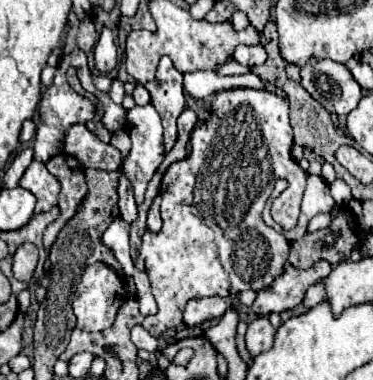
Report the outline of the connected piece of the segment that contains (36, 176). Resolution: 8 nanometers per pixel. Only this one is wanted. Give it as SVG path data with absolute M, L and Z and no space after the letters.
M33 161L23 173L19 185L37 197L35 213L49 211L53 205L57 205L57 195L61 187L59 187L59 181L47 171L43 163Z

